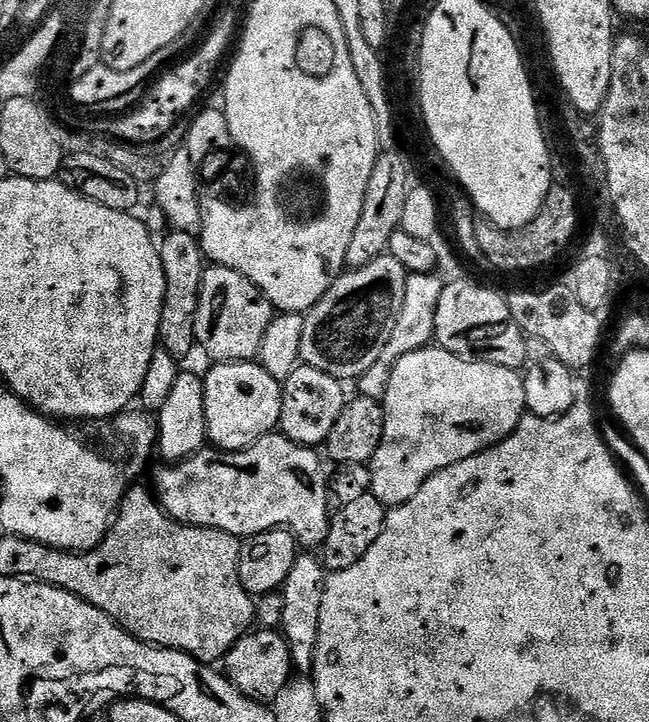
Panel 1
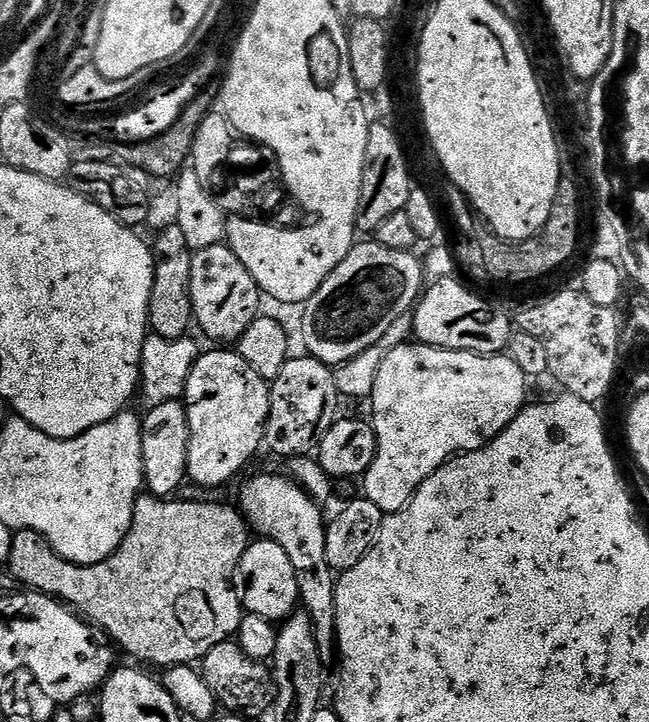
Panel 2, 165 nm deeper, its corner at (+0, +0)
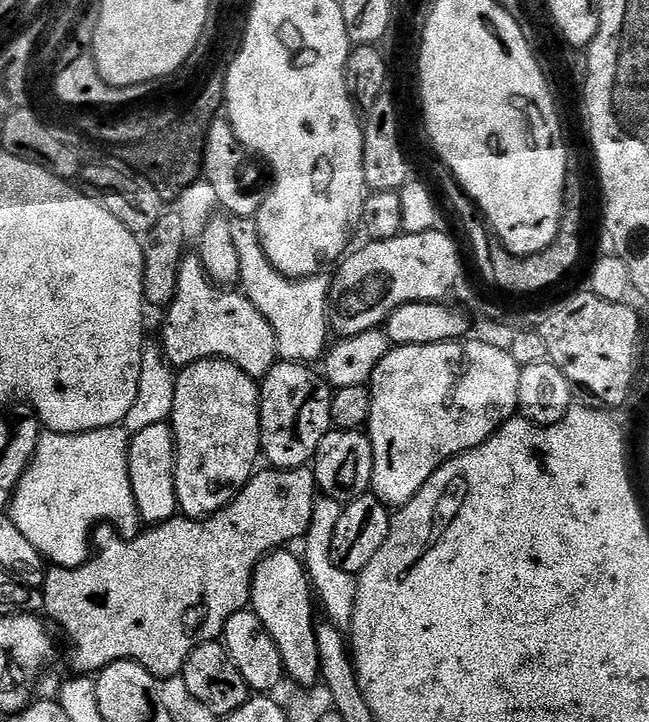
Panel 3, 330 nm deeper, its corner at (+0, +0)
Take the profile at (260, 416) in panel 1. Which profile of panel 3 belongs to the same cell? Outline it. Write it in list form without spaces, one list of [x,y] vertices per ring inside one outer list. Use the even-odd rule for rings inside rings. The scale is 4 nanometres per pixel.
[[[199,360],[190,365],[189,368],[179,369],[174,390],[174,406],[170,423],[172,425],[172,437],[176,439],[176,503],[183,515],[202,520],[206,516],[212,516],[218,510],[222,510],[238,495],[254,475],[257,467],[256,459],[261,459],[260,451],[260,386],[257,381],[250,379],[242,369],[234,366],[228,360]]]

